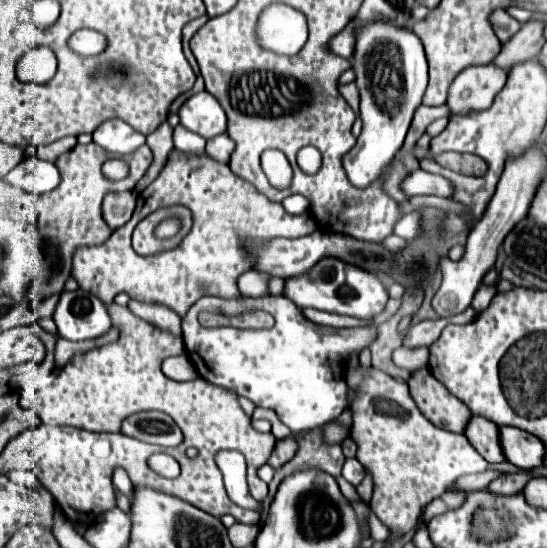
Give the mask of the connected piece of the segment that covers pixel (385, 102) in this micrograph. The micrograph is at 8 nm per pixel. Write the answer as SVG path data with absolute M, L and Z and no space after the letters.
M385 22L367 24L357 34L353 70L361 90L361 120L363 130L355 148L343 158L343 166L351 184L357 188L369 186L383 166L391 162L401 148L415 108L421 104L427 88L427 60L421 40L405 28L395 28Z

